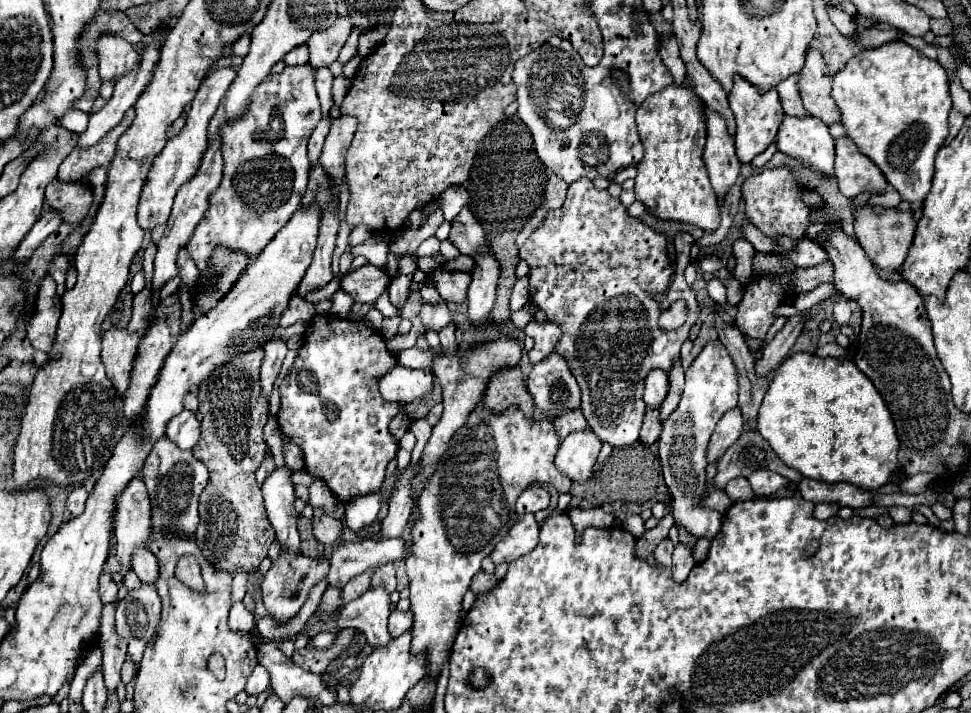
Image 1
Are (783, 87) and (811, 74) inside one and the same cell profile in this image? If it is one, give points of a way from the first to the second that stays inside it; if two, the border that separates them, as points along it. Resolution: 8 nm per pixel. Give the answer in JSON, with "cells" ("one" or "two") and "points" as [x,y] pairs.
{"cells":"two","points":[[800,73],[800,96],[802,97],[802,102],[804,108],[806,109],[807,115]]}

